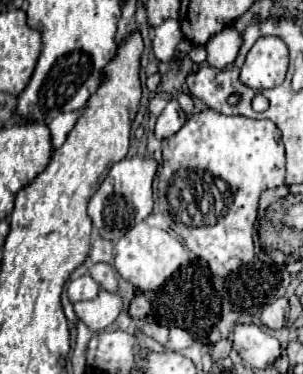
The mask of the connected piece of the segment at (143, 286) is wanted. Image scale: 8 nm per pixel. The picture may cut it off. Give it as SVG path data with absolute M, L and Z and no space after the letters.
M145 221L137 223L133 229L129 229L119 241L117 241L117 253L115 253L115 269L119 275L135 285L141 291L155 291L159 289L181 265L189 263L189 253L183 247L183 243L175 237L171 237L167 231L159 227L151 227Z

